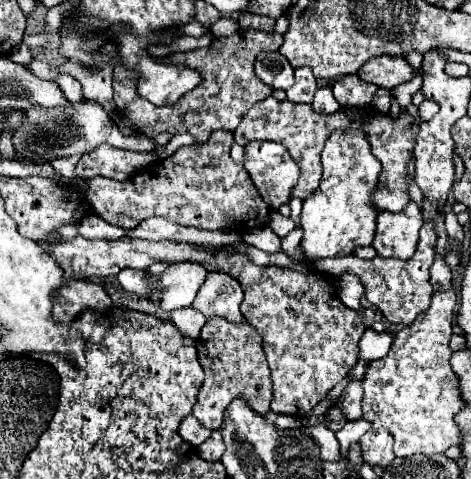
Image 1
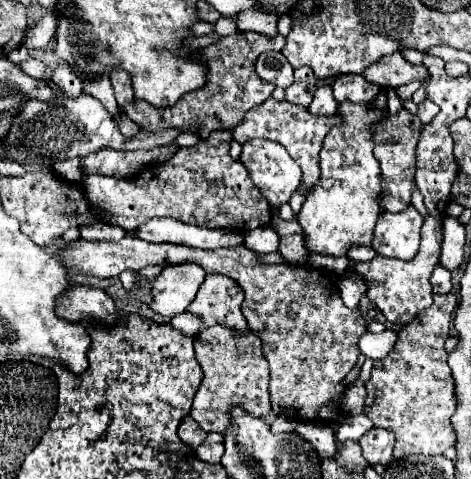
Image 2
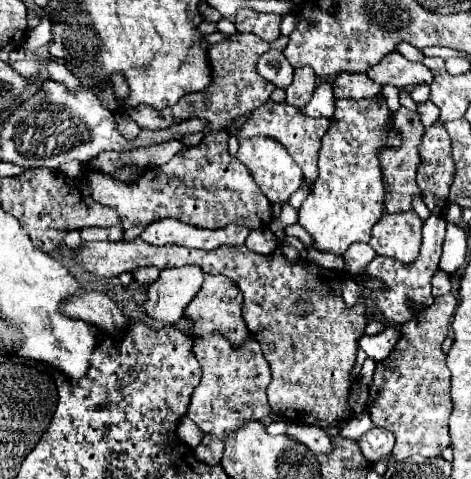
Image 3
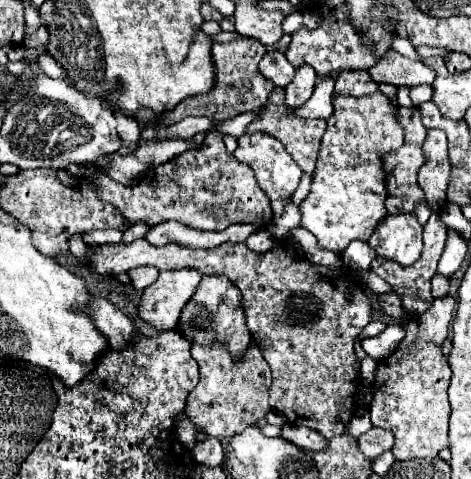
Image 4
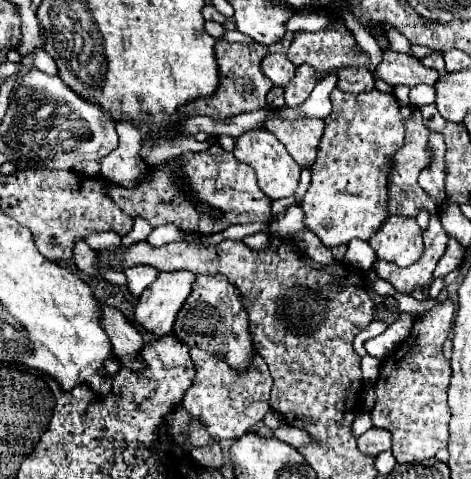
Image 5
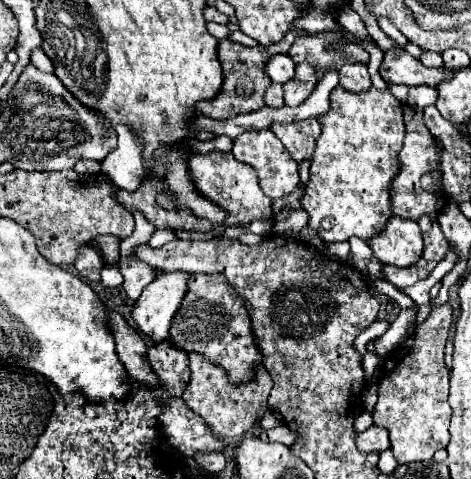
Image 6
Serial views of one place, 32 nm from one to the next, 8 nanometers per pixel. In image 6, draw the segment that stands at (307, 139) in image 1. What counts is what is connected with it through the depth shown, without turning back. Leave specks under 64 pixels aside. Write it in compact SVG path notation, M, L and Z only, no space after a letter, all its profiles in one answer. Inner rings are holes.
M316 118L298 120L298 122L272 122L270 130L286 146L296 162L312 160L314 144L320 136L320 122Z

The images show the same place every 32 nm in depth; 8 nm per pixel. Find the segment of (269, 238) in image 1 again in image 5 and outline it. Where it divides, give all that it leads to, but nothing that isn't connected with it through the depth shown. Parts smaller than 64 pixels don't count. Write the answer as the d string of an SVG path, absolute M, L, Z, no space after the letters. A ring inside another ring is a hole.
M258 232L258 234L247 236L243 242L252 249L264 249L266 246L270 246L269 238L268 232Z

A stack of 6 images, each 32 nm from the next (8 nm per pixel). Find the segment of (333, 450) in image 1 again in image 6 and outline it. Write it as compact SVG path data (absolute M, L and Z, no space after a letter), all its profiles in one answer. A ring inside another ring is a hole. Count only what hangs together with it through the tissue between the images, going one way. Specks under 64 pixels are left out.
M278 426L278 428L272 428L272 430L266 430L260 438L264 442L282 442L286 446L292 446L296 440L298 440L300 434L294 434L288 426Z

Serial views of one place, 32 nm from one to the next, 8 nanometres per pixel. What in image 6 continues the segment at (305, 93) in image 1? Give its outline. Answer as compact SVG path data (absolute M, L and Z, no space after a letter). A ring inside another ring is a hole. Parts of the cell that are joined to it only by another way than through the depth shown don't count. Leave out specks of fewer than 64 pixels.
M308 62L298 64L296 66L296 76L284 84L286 106L296 106L296 104L304 102L310 96L310 92L314 90L316 82L318 82L318 78L316 78L314 66L310 66Z

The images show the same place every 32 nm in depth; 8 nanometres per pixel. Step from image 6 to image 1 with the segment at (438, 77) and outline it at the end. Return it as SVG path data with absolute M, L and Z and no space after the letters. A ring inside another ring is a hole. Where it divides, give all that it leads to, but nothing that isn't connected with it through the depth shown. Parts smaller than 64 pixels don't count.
M376 56L376 60L368 60L368 64L360 68L358 76L364 82L390 90L402 82L408 82L414 72L402 56Z

